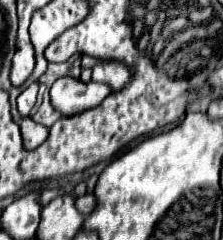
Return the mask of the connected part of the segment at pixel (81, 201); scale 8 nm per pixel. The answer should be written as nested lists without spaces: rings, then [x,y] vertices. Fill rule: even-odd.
[[[84,195],[84,197],[78,197],[76,201],[74,201],[74,205],[76,205],[76,209],[86,217],[92,209],[94,209],[94,195]]]

